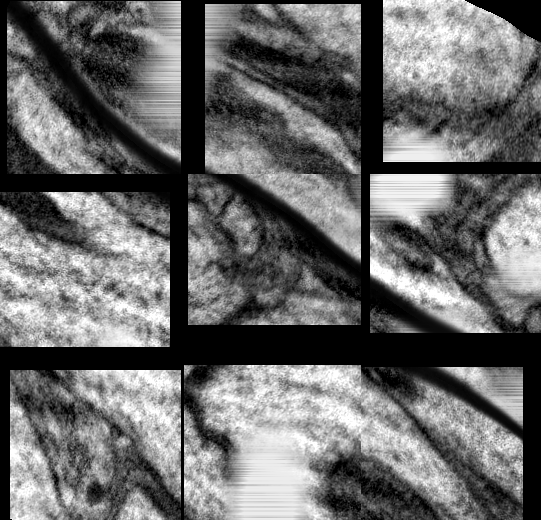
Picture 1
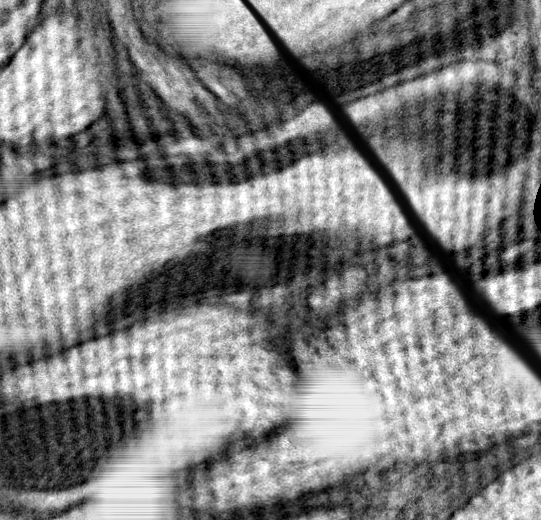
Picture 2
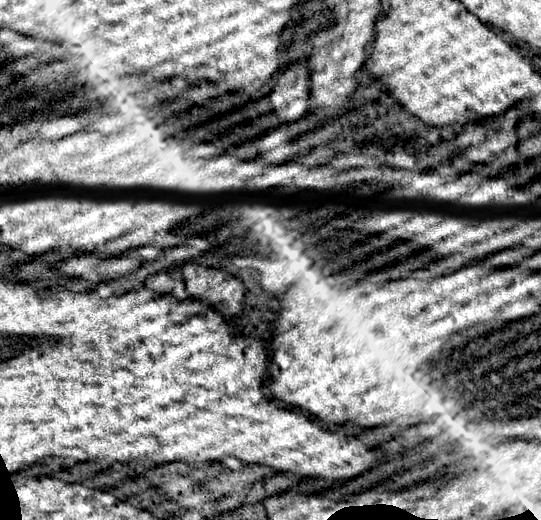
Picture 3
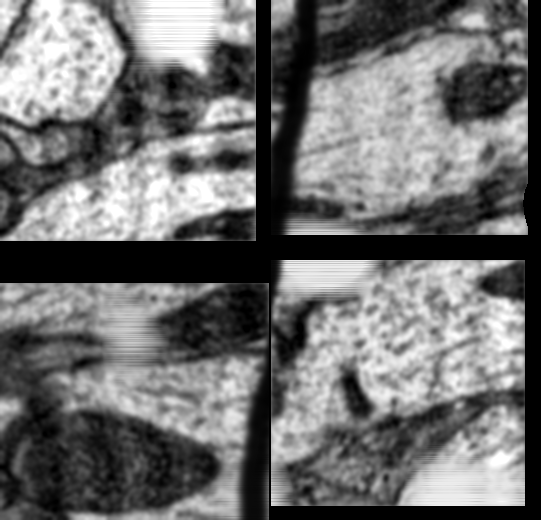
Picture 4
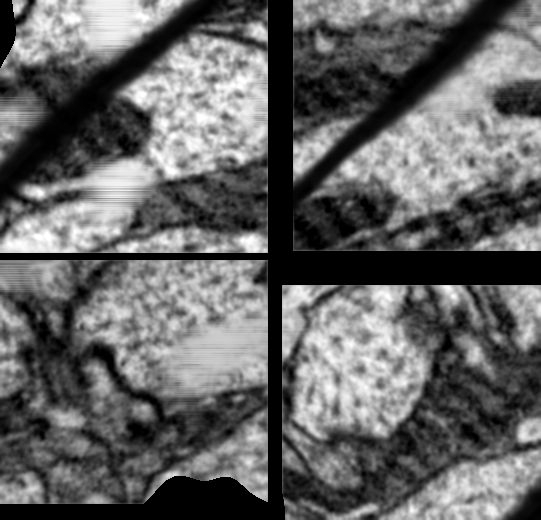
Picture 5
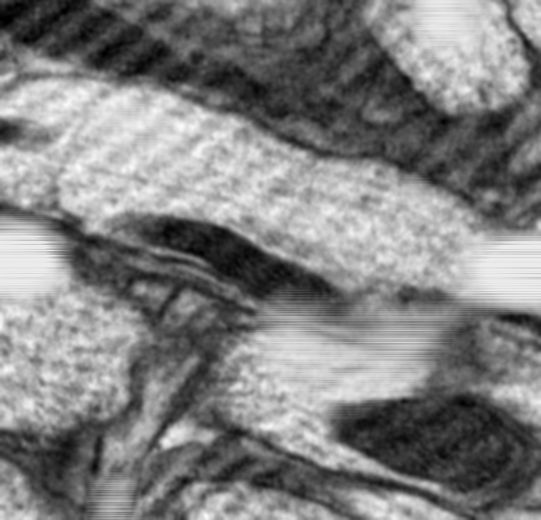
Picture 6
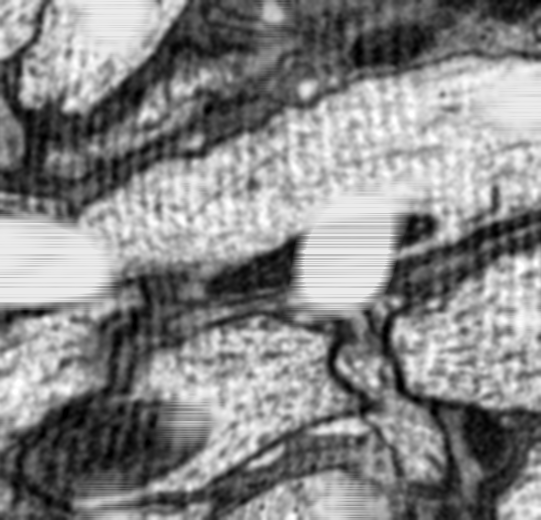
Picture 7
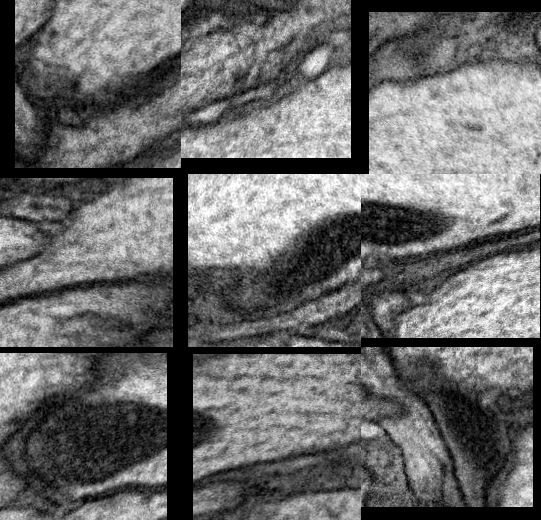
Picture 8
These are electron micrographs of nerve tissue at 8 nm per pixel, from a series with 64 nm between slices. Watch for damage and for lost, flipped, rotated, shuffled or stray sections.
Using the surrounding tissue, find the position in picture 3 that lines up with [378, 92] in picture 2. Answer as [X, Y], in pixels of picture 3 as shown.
[104, 128]

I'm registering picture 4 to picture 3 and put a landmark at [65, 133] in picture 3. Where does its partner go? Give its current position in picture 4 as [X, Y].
[388, 54]

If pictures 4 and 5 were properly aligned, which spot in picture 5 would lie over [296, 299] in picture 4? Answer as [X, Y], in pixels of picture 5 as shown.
[49, 281]

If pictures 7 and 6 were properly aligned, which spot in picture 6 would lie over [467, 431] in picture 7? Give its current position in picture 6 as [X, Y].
[76, 452]

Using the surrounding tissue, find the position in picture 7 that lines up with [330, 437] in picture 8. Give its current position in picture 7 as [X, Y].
[301, 421]

